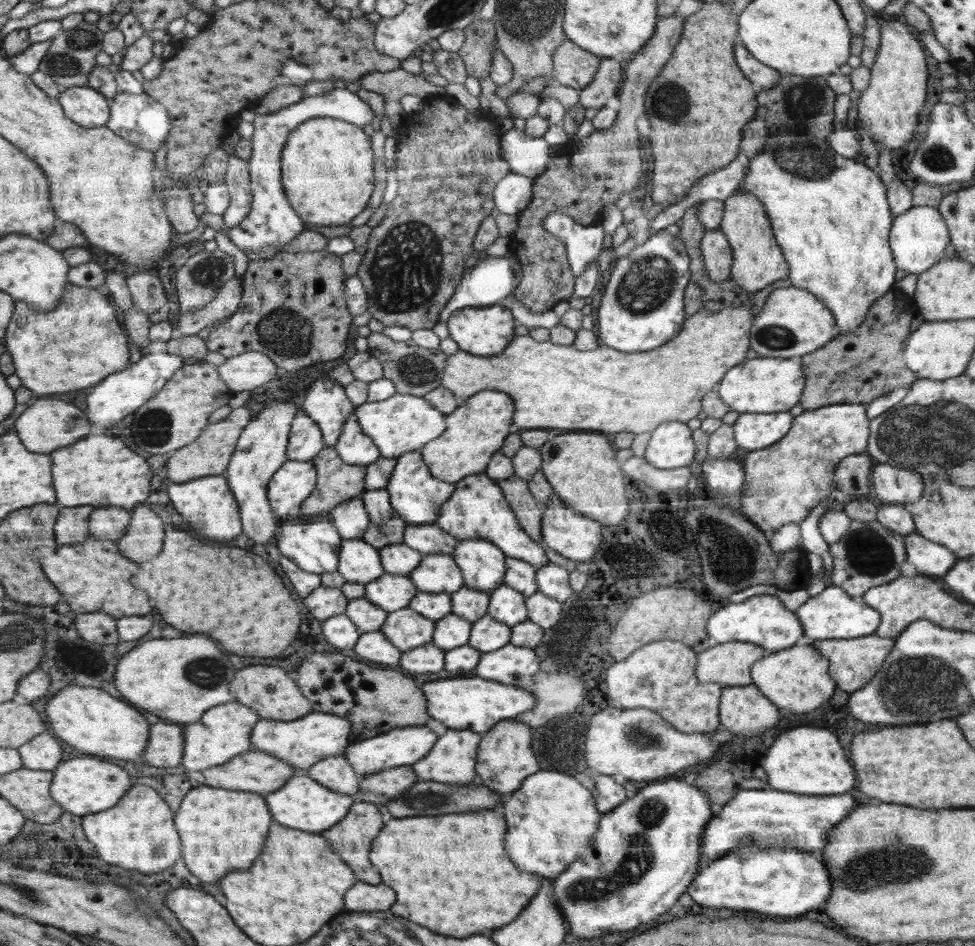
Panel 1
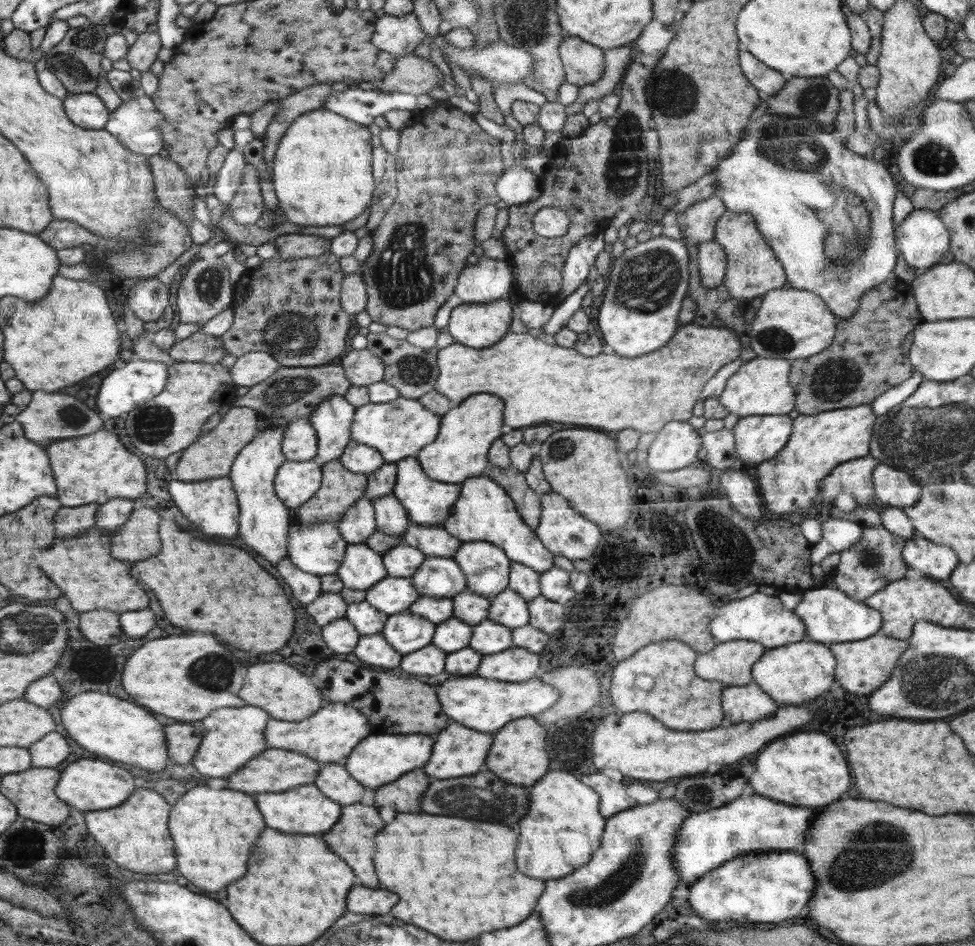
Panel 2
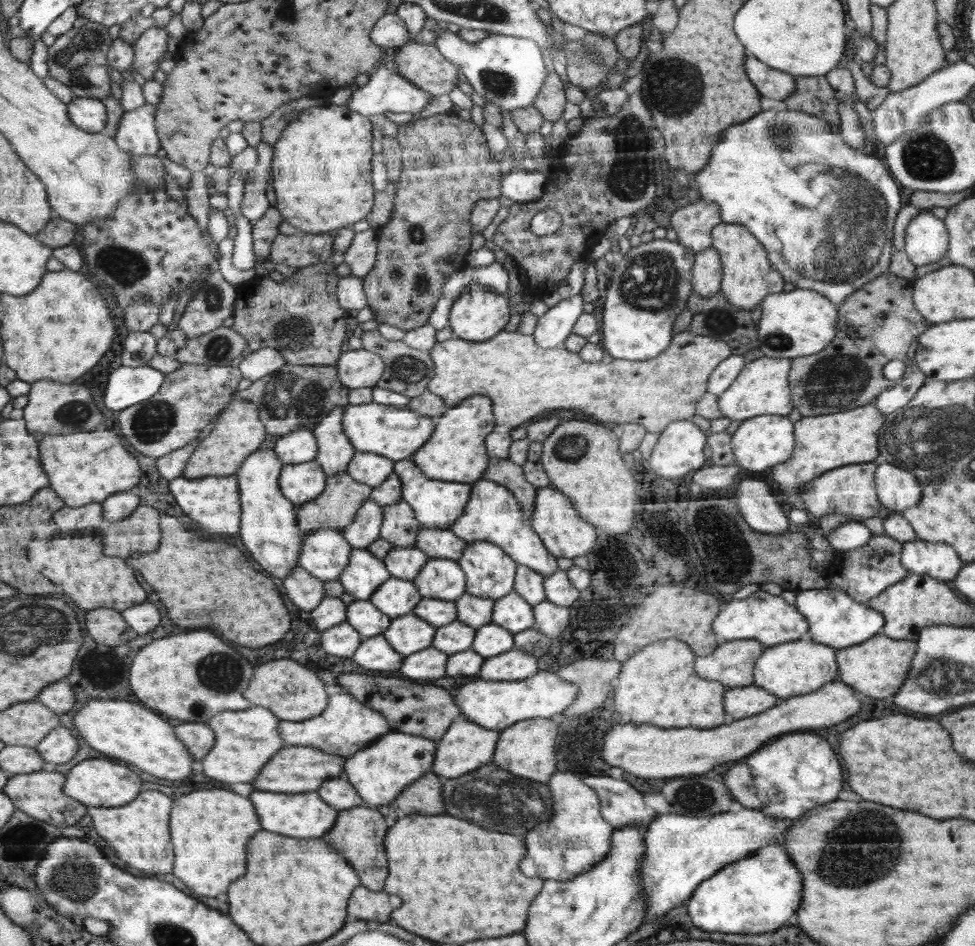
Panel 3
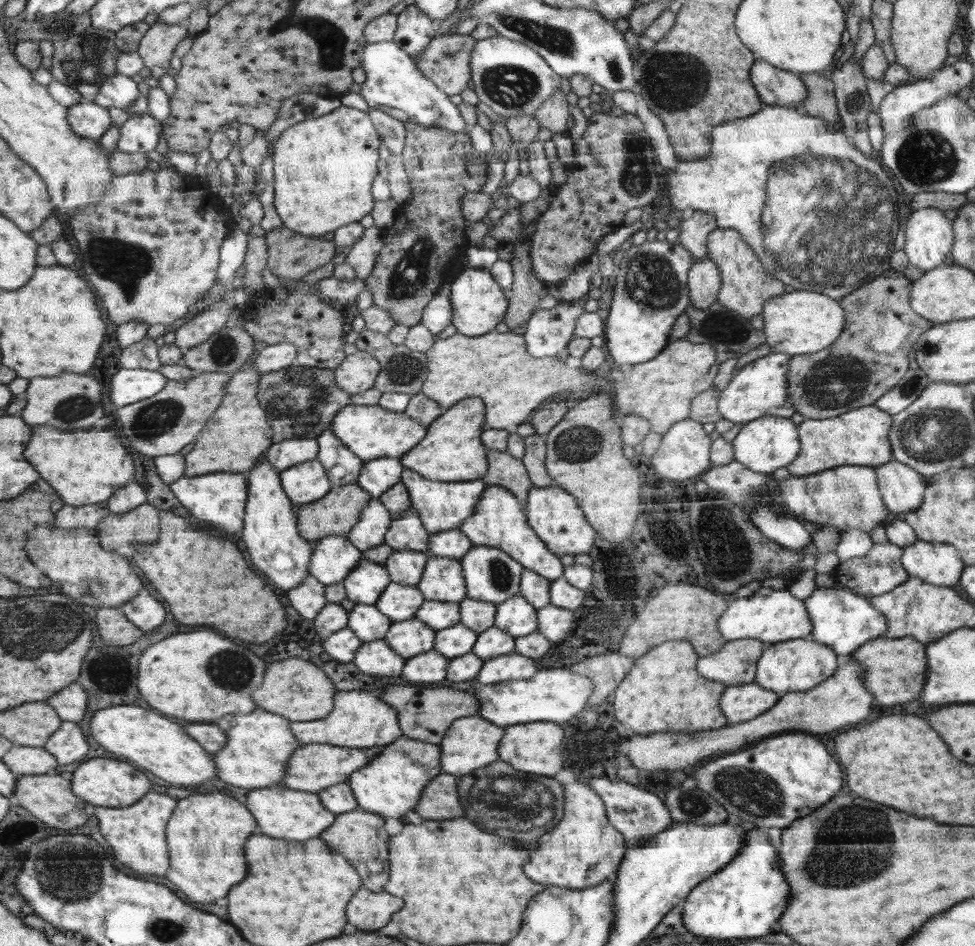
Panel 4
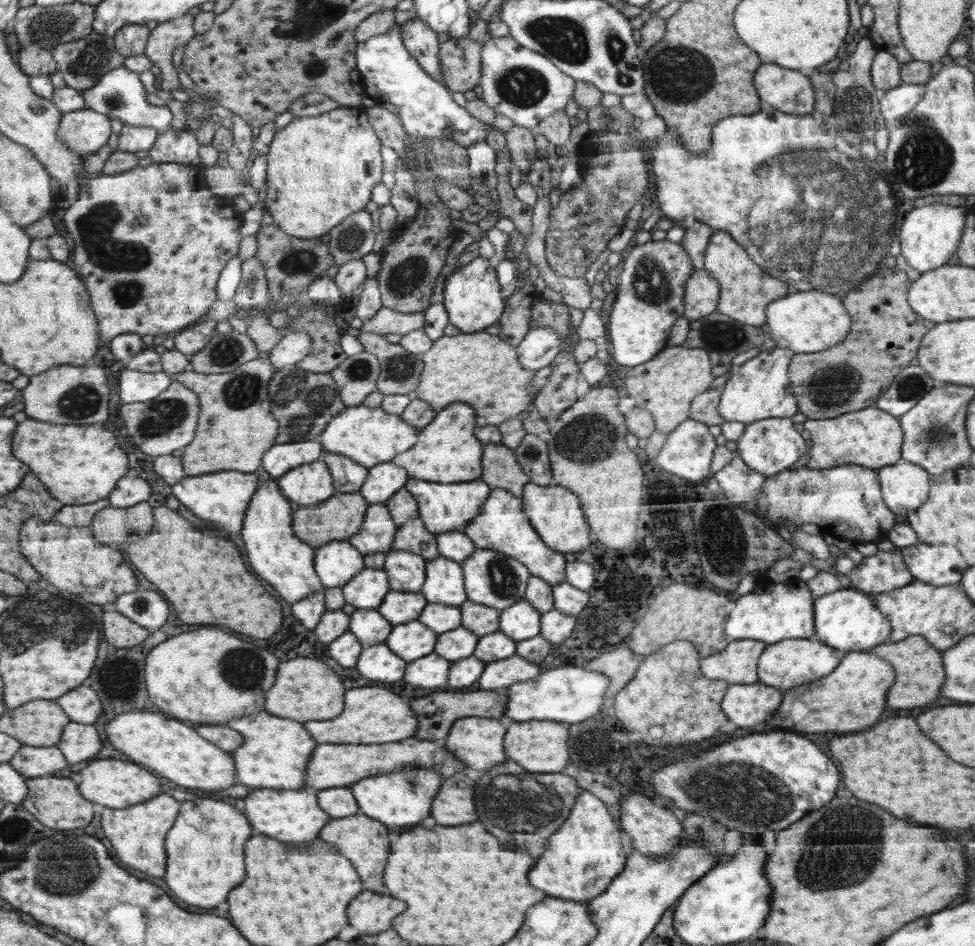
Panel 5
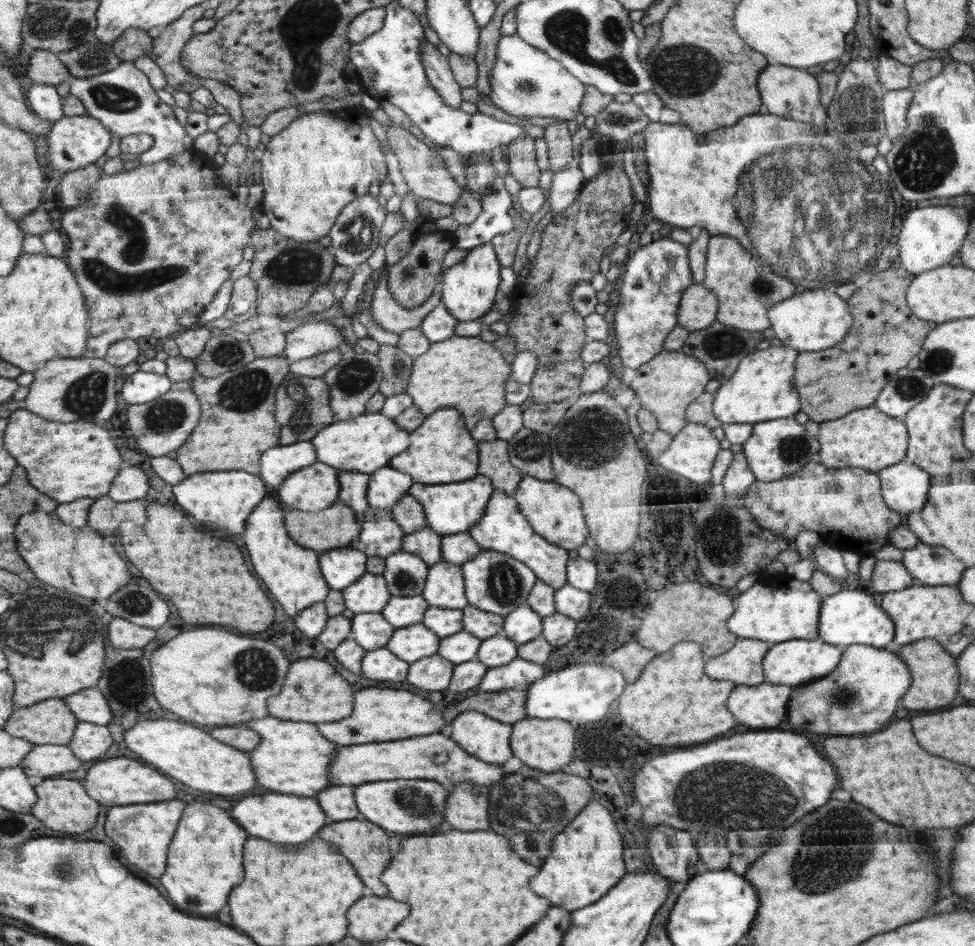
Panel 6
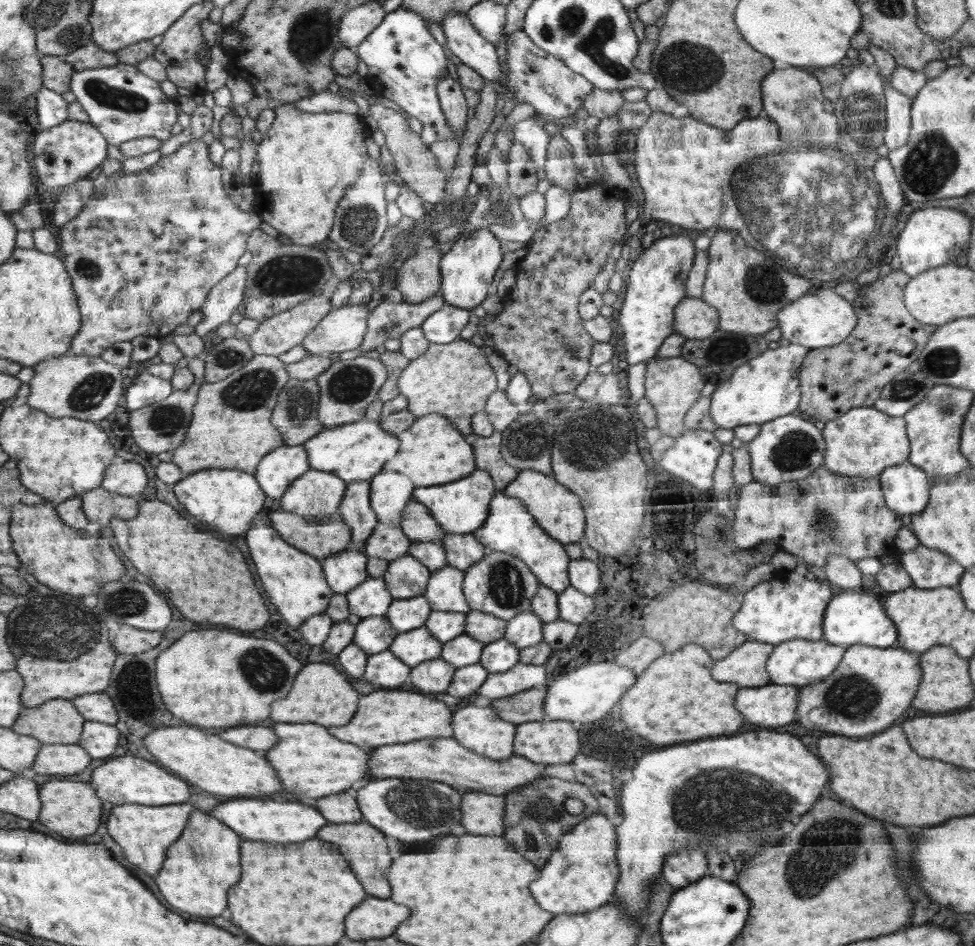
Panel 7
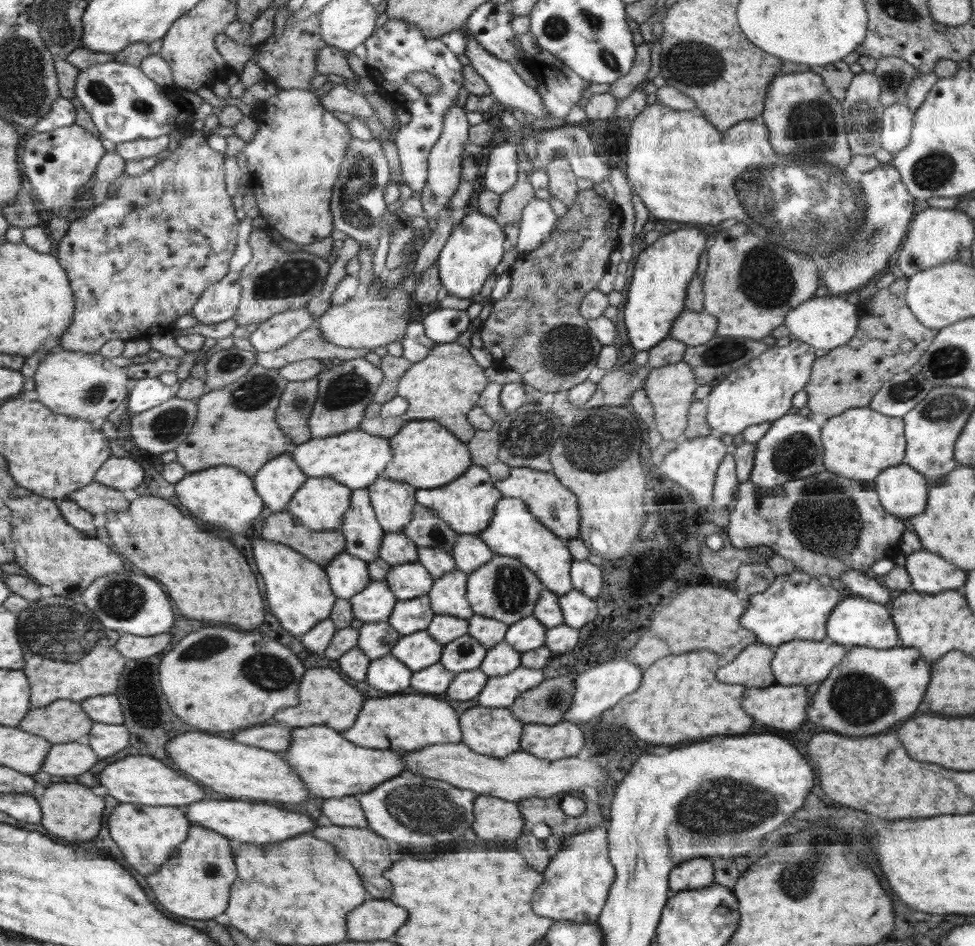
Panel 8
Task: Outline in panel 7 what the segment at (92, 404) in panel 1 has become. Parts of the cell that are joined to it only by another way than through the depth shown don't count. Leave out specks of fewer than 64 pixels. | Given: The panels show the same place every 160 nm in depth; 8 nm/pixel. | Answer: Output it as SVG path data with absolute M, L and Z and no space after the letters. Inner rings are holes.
M147 370L137 374L133 381L129 381L126 389L126 402L128 413L156 401L164 401L173 392L173 386L168 380L152 376Z

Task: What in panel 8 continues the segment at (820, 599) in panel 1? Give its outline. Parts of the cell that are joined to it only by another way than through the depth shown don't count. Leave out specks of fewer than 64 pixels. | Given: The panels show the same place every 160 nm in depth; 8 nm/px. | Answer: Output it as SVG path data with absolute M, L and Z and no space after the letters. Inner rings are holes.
M848 595L846 602L830 613L830 640L842 646L867 646L877 649L889 649L898 644L896 625L884 604L858 596Z

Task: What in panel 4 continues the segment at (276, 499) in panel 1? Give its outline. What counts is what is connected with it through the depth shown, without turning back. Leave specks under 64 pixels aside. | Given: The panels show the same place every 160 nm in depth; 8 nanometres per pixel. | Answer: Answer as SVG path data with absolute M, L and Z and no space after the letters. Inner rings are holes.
M317 458L283 470L281 486L286 486L285 494L300 506L318 501L333 489L328 472Z

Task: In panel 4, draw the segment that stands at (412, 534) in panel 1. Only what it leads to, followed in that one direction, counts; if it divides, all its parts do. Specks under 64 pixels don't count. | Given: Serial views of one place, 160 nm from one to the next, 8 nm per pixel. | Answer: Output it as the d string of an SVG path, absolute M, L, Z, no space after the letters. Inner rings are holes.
M459 528L429 533L430 556L461 559L472 547L473 542Z

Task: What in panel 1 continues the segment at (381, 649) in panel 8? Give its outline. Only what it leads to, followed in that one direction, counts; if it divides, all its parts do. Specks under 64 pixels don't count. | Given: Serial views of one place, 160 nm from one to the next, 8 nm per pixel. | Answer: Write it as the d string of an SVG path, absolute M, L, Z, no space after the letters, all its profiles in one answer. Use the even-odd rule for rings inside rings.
M359 597L348 601L344 613L350 617L360 632L365 632L380 630L389 611L370 602L369 599Z

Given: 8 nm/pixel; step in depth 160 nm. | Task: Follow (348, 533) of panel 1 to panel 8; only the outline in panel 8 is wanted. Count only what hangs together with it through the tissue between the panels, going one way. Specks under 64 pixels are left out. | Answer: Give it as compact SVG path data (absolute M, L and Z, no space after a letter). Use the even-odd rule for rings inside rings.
M387 532L382 537L378 551L379 557L390 566L404 563L416 563L418 545L404 533Z

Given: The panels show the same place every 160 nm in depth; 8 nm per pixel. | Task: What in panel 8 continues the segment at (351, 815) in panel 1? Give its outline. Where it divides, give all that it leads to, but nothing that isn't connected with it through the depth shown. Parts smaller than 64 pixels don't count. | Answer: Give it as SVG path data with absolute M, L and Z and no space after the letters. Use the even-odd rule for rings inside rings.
M322 826L318 830L312 832L316 838L322 838L326 842L334 842L334 846L338 846L338 850L342 850L342 858L350 858L350 862L354 862L354 866L358 866L358 874L362 874L362 882L366 882L366 890L370 890L372 898L390 898L392 894L392 884L386 878L382 878L384 870L390 868L392 860L388 860L388 852L386 852L386 838L382 835L378 836L373 831L370 832L368 827L364 830L360 828L346 828L346 826Z

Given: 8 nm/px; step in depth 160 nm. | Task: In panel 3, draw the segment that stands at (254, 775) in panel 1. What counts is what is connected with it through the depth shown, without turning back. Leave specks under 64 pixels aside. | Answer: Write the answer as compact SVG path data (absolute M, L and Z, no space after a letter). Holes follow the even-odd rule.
M313 746L290 747L282 750L278 758L270 758L260 774L247 786L256 790L270 790L278 793L317 791L331 778L340 776L345 770L345 760L337 754L330 754Z

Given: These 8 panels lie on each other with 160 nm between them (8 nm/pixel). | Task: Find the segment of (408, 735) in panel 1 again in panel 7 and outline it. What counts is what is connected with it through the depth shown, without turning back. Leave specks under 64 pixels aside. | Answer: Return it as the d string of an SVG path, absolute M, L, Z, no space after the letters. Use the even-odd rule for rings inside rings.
M381 777L366 780L357 790L357 803L364 820L398 841L410 843L434 839L434 836L444 836L452 826L461 824L462 793L443 782Z

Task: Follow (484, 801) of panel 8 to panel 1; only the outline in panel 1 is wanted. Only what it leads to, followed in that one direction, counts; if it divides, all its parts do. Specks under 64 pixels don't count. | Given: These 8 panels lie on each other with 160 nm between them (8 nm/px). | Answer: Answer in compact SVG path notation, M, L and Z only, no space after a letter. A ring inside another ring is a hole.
M412 765L382 769L378 773L363 775L360 789L354 794L355 802L385 805L389 800L402 796L420 781Z

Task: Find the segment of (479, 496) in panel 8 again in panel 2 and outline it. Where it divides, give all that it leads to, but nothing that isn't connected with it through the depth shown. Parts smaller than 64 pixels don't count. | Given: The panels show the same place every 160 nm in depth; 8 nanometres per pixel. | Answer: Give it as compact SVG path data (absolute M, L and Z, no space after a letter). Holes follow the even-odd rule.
M408 457L398 461L397 466L397 485L394 486L394 495L406 509L411 523L426 526L438 526L442 520L446 520L453 510L452 504L460 497L460 484L444 484L430 480L416 458Z

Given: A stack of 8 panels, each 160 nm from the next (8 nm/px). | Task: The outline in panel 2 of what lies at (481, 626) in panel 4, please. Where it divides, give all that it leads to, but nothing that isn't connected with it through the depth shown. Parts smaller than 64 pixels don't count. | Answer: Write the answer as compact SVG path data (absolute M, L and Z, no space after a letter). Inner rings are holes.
M470 590L457 594L453 598L453 616L474 627L489 618L492 599L483 597Z

